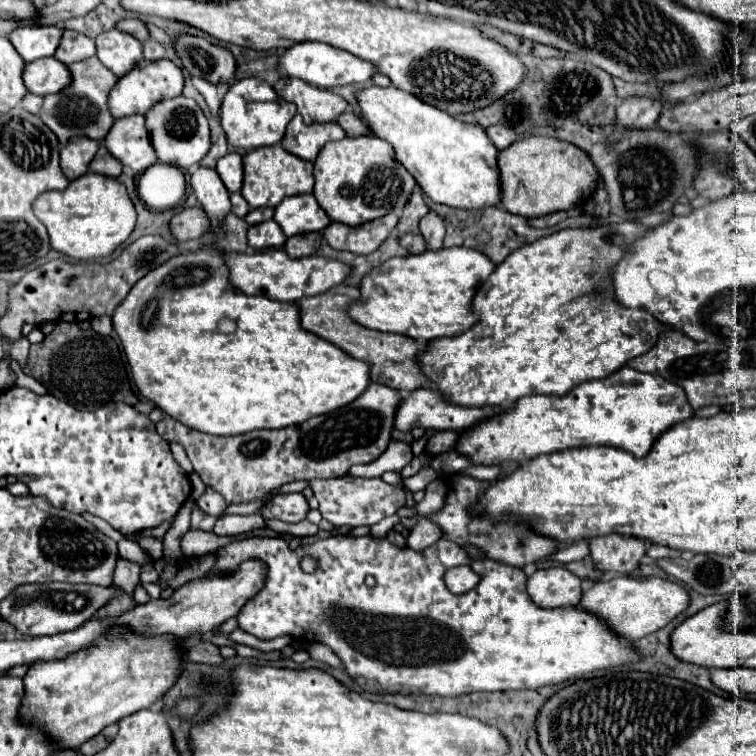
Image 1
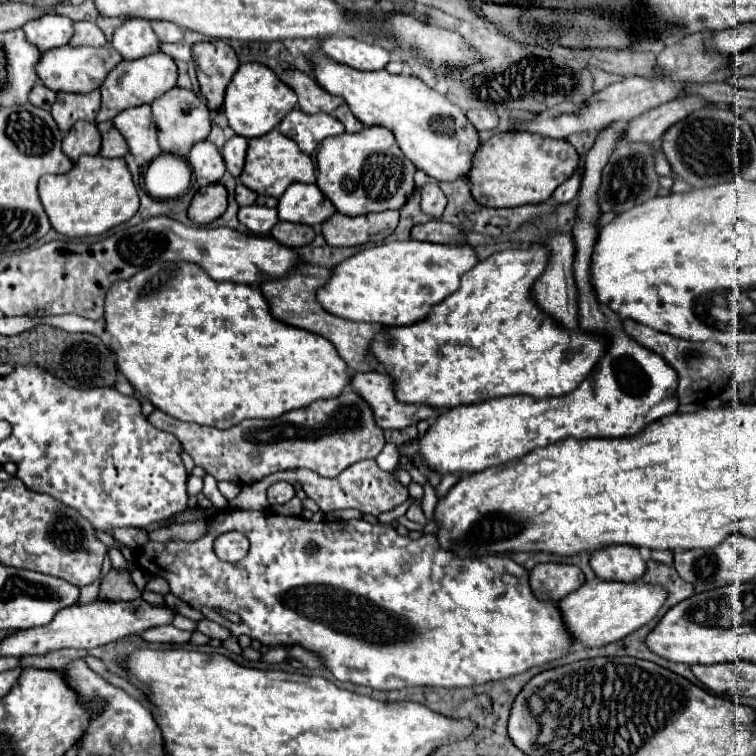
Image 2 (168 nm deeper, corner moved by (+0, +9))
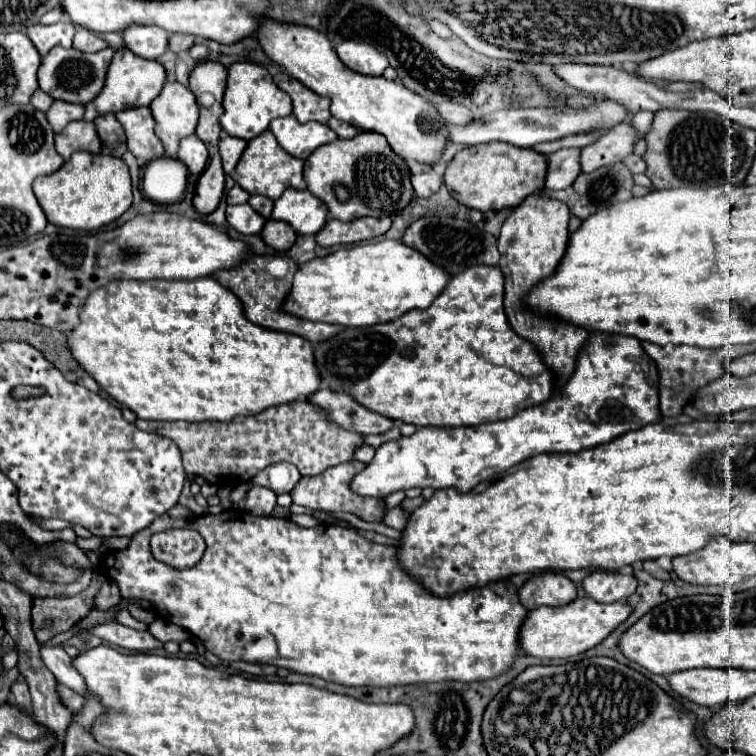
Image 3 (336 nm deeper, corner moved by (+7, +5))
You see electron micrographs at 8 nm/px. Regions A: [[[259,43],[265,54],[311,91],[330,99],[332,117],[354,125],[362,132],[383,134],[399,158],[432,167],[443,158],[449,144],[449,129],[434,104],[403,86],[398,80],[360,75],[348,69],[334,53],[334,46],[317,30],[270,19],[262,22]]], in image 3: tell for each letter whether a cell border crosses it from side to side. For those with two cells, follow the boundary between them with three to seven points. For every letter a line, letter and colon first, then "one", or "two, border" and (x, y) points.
A: one

